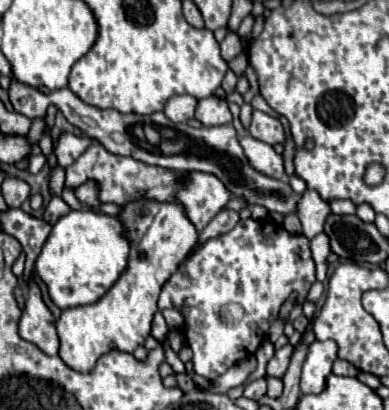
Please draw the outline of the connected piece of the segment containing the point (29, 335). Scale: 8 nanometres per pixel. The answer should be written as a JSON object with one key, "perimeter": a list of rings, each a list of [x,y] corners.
{"perimeter":[[[31,283],[27,291],[27,303],[19,323],[19,335],[25,341],[37,345],[47,355],[57,355],[59,351],[55,319],[47,309],[47,305],[43,303],[41,291],[35,283]]]}

